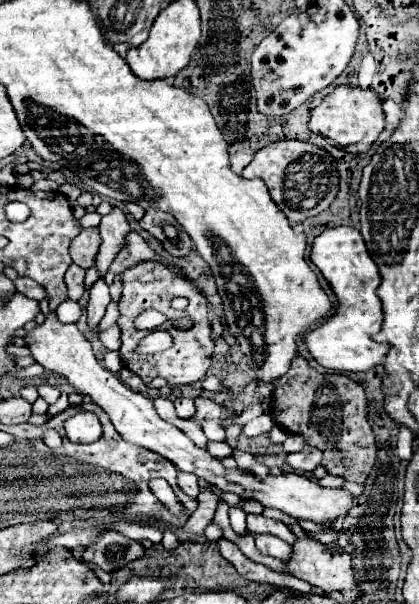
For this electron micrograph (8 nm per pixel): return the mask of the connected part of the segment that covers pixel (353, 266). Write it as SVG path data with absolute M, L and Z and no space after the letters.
M356 227L324 229L314 239L310 259L322 271L322 275L326 277L340 301L336 315L306 335L306 345L312 357L322 367L340 373L358 373L368 371L374 365L380 365L388 353L388 347L386 343L372 341L372 335L380 331L384 319L382 301L376 293L382 283L382 277L364 245L360 231Z

